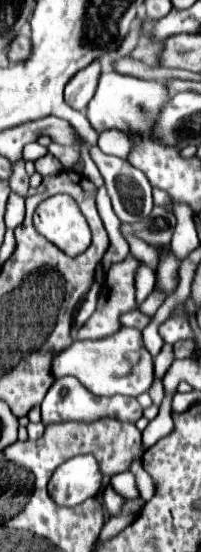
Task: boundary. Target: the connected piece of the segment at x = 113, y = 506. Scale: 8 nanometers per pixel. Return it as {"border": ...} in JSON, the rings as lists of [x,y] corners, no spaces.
{"border":[[[106,487],[106,489],[102,491],[102,505],[104,505],[108,517],[120,515],[120,511],[122,511],[122,507],[124,507],[124,501],[126,501],[126,499],[124,499],[122,495],[118,495],[112,487]]]}

